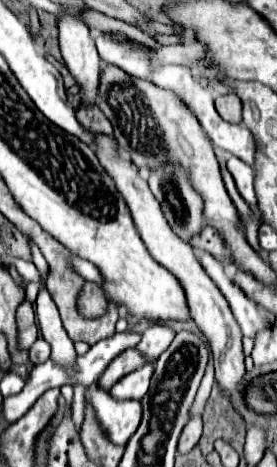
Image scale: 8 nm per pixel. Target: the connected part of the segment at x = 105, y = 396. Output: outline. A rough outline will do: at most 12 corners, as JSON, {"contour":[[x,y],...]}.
{"contour":[[95,388],[91,400],[113,444],[125,446],[141,422],[141,402]]}

